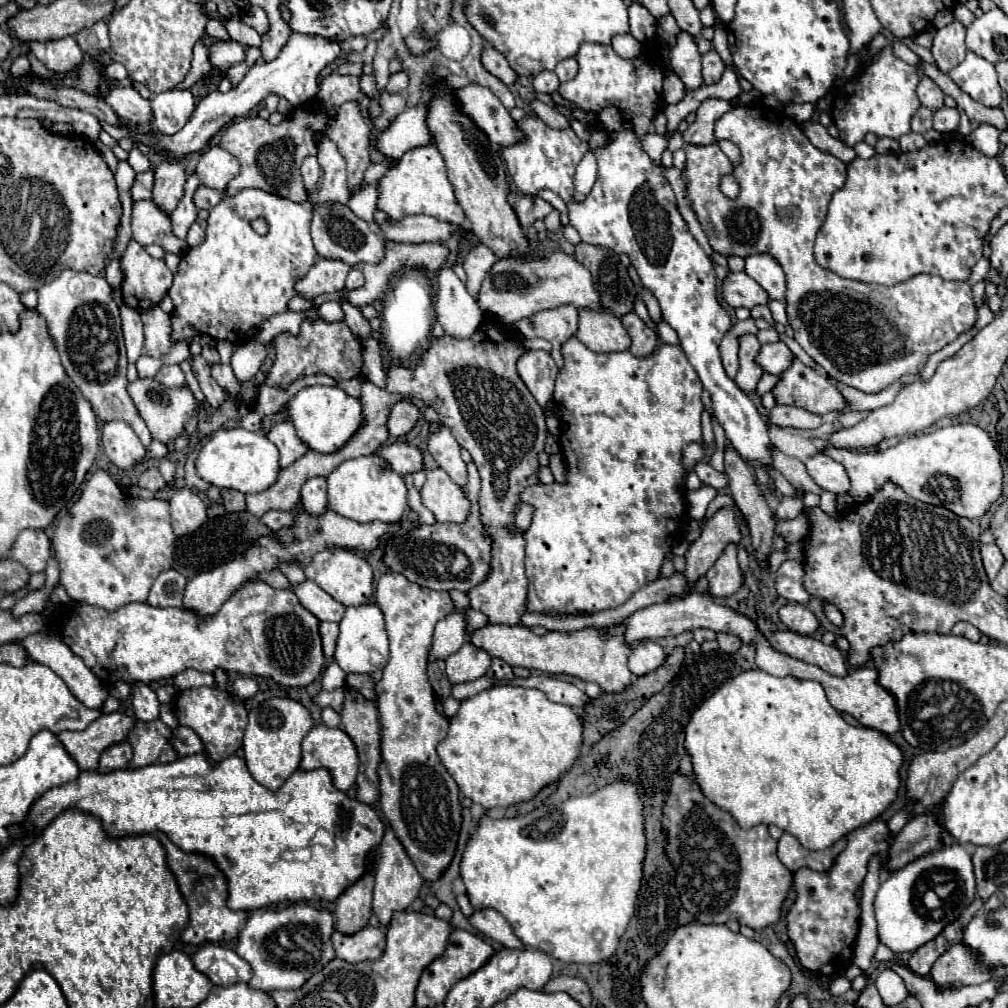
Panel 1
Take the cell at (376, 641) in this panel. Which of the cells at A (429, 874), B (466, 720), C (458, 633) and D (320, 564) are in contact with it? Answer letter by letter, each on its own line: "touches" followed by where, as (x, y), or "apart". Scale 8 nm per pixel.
A: touches (382, 612)
B: apart
C: apart
D: touches (360, 604)

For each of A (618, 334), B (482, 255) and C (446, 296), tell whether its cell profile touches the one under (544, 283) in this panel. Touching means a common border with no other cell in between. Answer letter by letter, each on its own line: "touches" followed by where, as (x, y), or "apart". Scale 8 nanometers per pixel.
A: touches (588, 307)
B: touches (484, 278)
C: touches (479, 307)

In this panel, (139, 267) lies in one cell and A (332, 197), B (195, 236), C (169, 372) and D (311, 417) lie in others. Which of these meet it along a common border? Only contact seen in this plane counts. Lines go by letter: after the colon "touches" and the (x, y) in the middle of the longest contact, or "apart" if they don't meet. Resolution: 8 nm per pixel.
A: touches (171, 284)
B: apart
C: apart
D: apart

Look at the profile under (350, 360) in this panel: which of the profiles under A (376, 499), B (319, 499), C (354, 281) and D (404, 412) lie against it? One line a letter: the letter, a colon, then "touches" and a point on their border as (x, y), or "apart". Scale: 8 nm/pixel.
A: apart
B: apart
C: apart
D: apart

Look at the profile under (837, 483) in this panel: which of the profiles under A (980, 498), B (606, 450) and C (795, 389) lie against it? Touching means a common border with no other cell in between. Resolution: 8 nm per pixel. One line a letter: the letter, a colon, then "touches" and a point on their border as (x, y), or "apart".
A: touches (841, 464)
B: apart
C: apart

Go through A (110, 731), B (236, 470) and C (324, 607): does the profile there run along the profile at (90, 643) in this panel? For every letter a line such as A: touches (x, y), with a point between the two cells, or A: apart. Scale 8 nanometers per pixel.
A: apart
B: apart
C: touches (304, 606)

